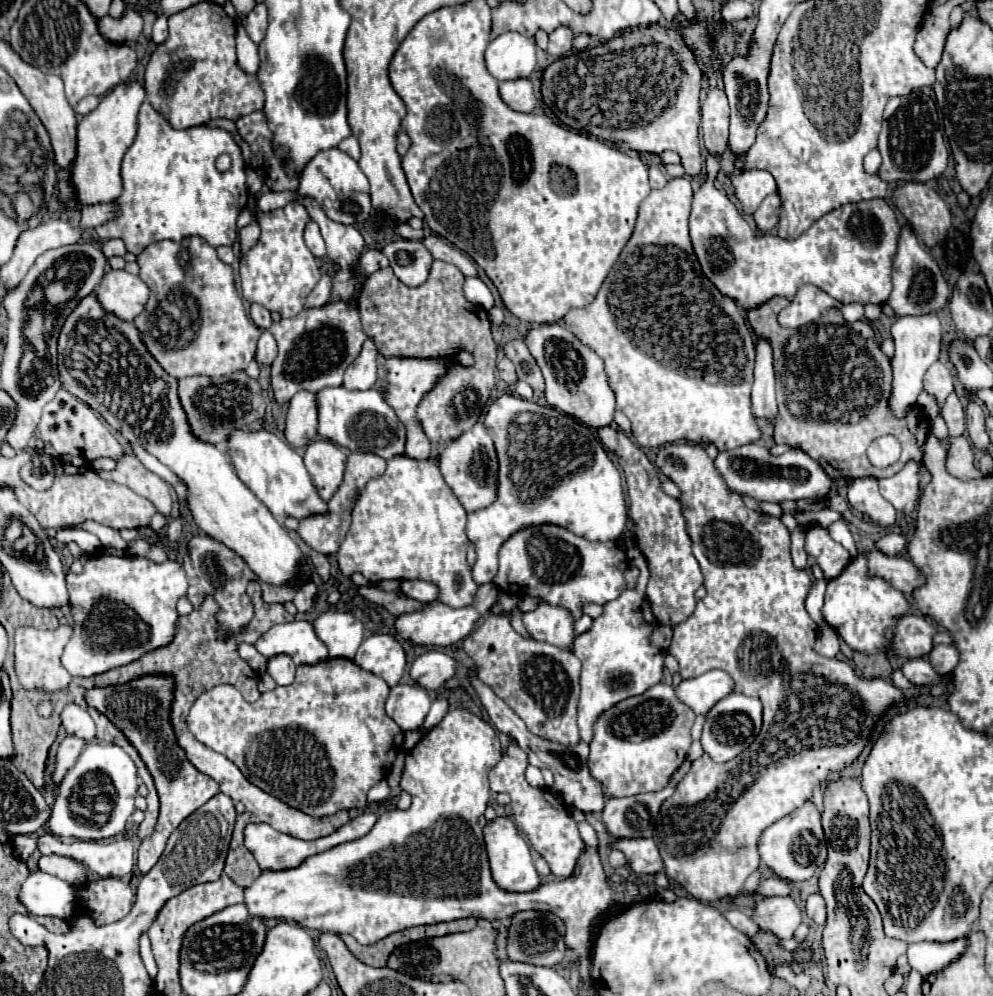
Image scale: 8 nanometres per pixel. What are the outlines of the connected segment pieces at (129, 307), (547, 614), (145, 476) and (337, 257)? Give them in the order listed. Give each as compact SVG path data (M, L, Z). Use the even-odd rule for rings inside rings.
M109 270L95 288L95 296L105 312L115 314L125 322L133 322L145 308L149 288L139 276L127 274L125 270Z
M539 604L535 610L523 613L523 624L539 642L559 648L569 648L573 644L573 620L565 608Z
M123 454L117 460L117 468L113 472L109 472L109 474L101 472L101 474L109 480L115 480L119 484L129 486L139 496L145 496L147 500L153 502L153 506L157 508L159 514L169 518L171 506L173 506L169 484L165 480L161 480L159 476L155 476L153 472L149 472L135 456Z
M309 196L295 198L297 204L301 204L313 222L321 228L321 236L327 244L327 258L337 266L337 278L333 284L333 294L335 296L347 296L351 292L351 284L347 284L347 276L351 276L351 268L355 266L355 260L359 260L361 250L363 250L363 236L355 226L345 226L339 222L333 222L327 218L323 208Z

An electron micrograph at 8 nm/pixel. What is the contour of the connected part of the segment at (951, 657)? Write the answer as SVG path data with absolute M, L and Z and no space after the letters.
M937 644L933 650L931 650L931 656L929 656L929 662L933 664L933 668L939 672L939 674L947 674L947 672L953 672L953 668L959 664L959 650L955 646L945 646L945 644Z

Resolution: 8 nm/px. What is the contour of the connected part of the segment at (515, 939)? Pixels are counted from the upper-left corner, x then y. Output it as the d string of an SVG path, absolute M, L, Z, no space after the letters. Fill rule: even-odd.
M517 912L507 930L507 954L511 960L535 966L555 966L565 956L565 926L551 912Z

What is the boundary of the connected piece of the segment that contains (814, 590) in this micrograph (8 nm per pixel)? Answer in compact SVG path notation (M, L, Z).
M815 580L807 598L805 598L805 606L809 616L817 622L817 626L823 626L823 614L821 614L821 606L823 606L823 594L825 594L825 580Z

